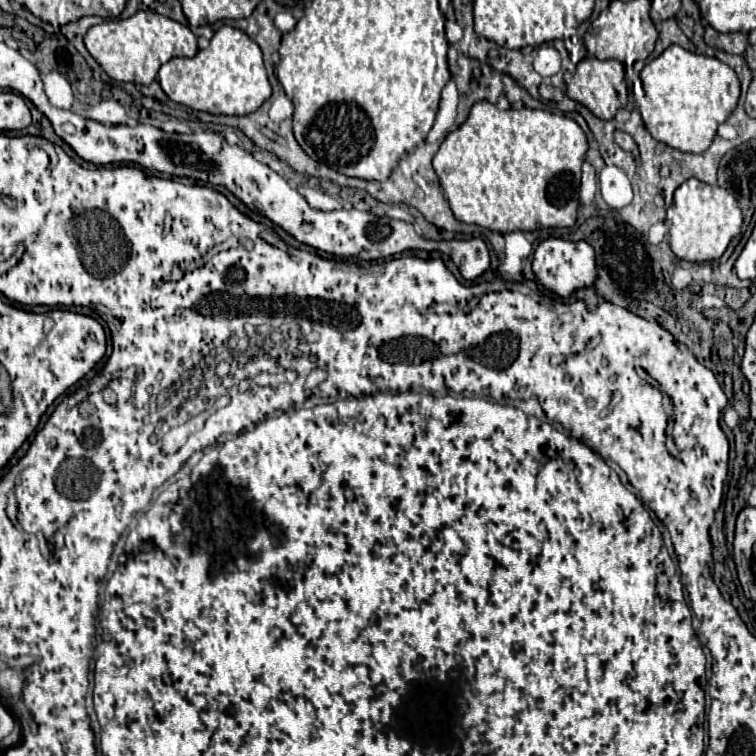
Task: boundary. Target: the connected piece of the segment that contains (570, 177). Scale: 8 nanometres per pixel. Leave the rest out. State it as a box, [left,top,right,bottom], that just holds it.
[434,101,588,233]

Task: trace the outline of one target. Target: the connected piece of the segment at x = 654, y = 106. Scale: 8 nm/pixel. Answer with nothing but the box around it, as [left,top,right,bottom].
[632,45,740,153]

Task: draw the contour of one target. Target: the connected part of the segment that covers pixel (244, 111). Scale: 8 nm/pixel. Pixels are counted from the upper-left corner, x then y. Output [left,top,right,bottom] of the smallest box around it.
[158,25,272,115]

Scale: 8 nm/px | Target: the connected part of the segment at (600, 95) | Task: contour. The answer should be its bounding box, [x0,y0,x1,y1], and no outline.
[566,59,628,121]

